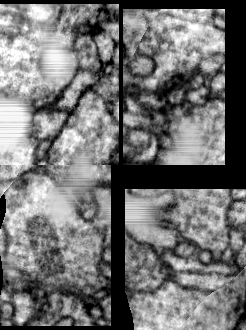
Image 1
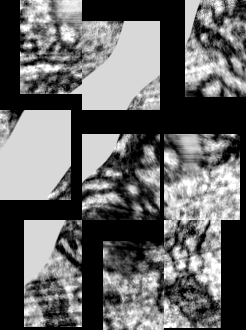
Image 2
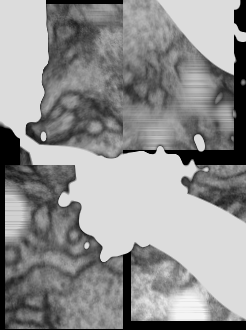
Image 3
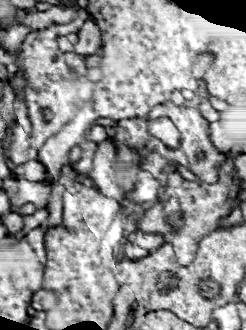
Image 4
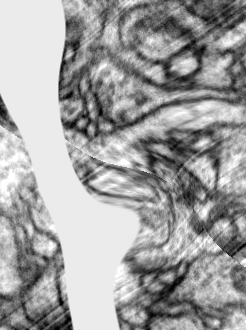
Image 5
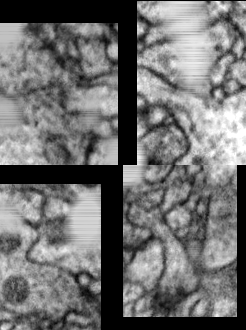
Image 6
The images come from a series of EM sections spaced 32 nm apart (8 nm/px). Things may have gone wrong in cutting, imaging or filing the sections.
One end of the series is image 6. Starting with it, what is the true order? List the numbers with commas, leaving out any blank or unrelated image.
6, 5, 4, 3, 2, 1

